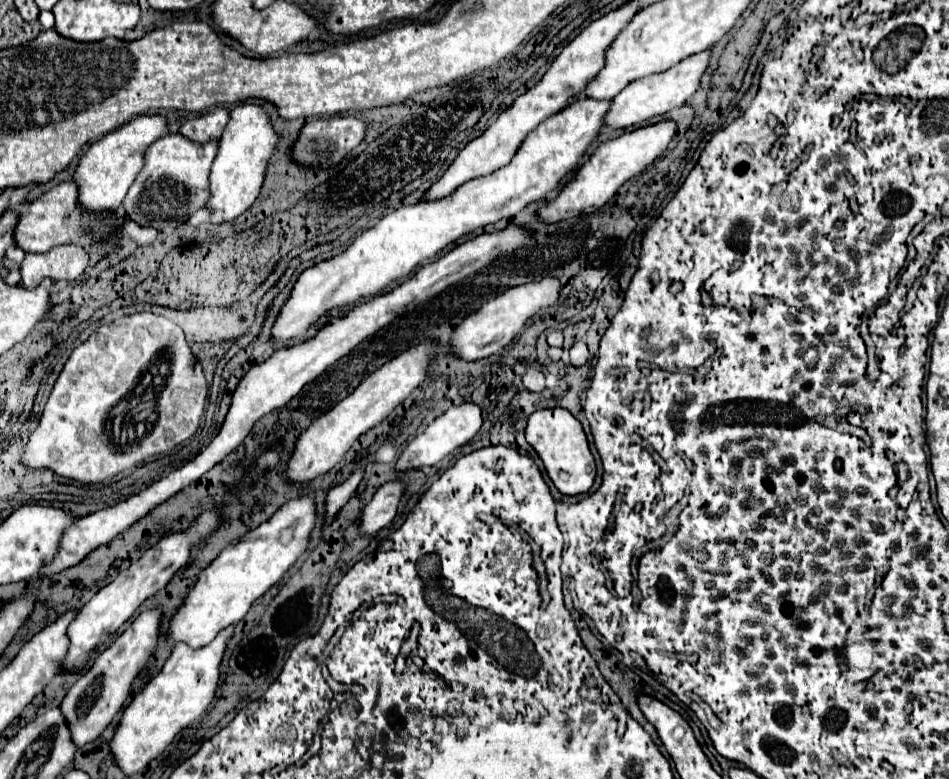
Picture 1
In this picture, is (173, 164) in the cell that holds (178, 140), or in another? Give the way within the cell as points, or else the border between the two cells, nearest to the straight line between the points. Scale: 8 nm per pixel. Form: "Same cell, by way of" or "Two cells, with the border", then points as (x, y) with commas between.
Same cell, by way of (169, 149)

